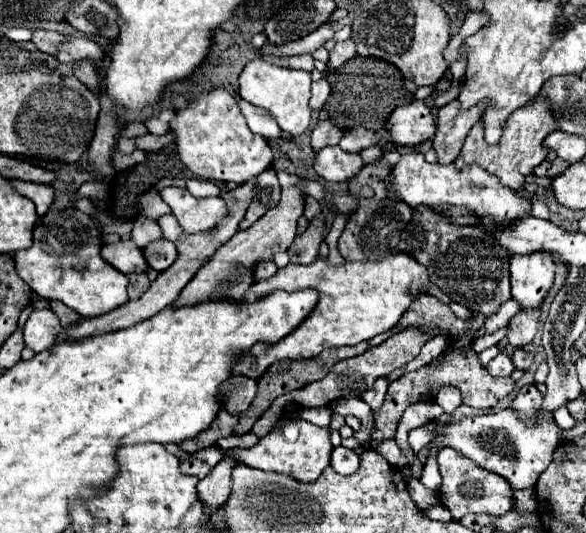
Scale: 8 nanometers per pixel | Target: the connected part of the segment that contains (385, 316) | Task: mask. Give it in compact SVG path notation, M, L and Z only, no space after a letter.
M390 255L378 263L358 263L346 261L340 267L330 267L328 261L314 261L310 265L294 265L288 263L284 269L266 281L256 281L250 291L244 295L244 303L254 303L276 289L316 289L320 293L318 303L310 311L310 315L290 331L280 343L256 343L244 355L244 359L236 361L232 371L234 375L246 375L250 379L258 379L272 363L282 359L310 359L330 347L356 345L360 341L368 341L378 333L392 329L400 315L410 307L414 295L420 293L420 283L430 281L426 275L426 267L414 263L408 255Z

